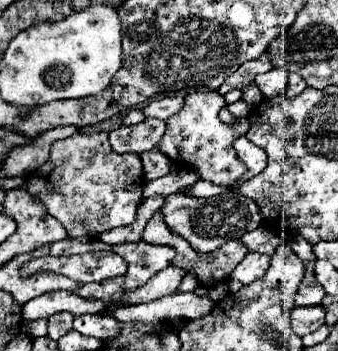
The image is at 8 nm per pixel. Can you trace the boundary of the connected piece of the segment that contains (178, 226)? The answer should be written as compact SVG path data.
M225 191L221 195L209 197L209 199L197 199L187 197L183 193L171 193L165 197L163 207L159 209L163 213L165 225L185 239L197 253L211 253L225 245L231 239L239 239L241 233L257 229L263 221L259 215L259 209L253 201L247 197L241 197L237 191Z

